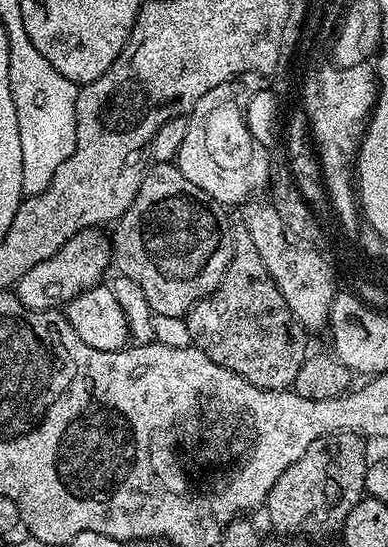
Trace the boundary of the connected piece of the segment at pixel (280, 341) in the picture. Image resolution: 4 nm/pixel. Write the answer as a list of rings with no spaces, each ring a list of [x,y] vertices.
[[[249,236],[243,237],[240,248],[235,249],[228,272],[224,272],[224,280],[218,289],[207,298],[200,299],[184,319],[193,345],[204,351],[216,364],[228,368],[228,372],[236,372],[236,376],[248,380],[248,384],[256,384],[256,388],[288,390],[293,387],[304,361],[302,349],[308,345],[308,338],[302,327],[296,324],[289,304],[272,280],[260,252],[256,252],[256,244]]]

